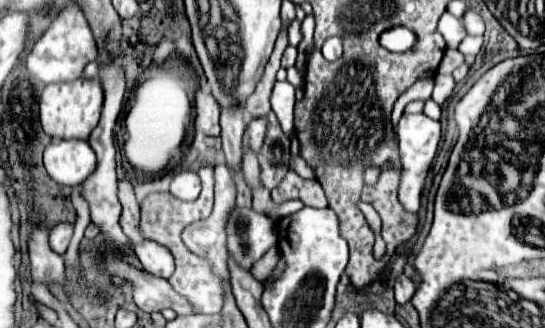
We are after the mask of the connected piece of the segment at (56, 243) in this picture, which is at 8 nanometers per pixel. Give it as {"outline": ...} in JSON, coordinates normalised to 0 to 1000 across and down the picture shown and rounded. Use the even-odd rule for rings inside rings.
{"outline":[[[105,683],[94,707],[90,707],[90,750],[97,768],[105,774],[119,774],[119,762],[127,756],[134,720],[134,689],[130,683]]]}

